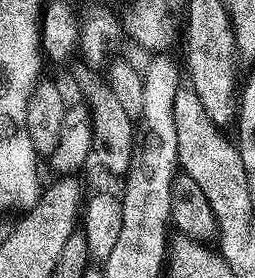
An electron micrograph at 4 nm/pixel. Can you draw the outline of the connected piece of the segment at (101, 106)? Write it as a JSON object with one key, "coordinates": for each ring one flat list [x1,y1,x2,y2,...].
{"coordinates":[[89,66,82,67,76,70,75,80,90,109,87,109,87,115,92,128,92,148,84,162,85,171,87,170,87,180,85,179,85,182,87,186,89,184,90,188,88,186,88,189,92,193,100,193,103,188,101,186,101,168,105,168,109,173,119,176,119,178,126,175,137,142,135,124,119,105,119,101,113,94,108,81,96,69]]}

